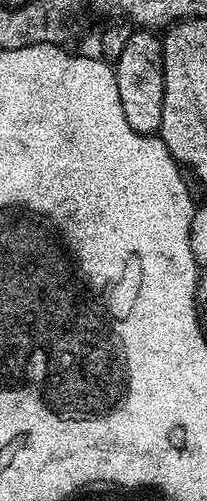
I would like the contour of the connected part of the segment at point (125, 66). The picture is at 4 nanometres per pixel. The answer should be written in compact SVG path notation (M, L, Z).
M135 29L115 61L116 86L127 123L140 133L156 134L161 127L163 105L160 38L152 30Z

